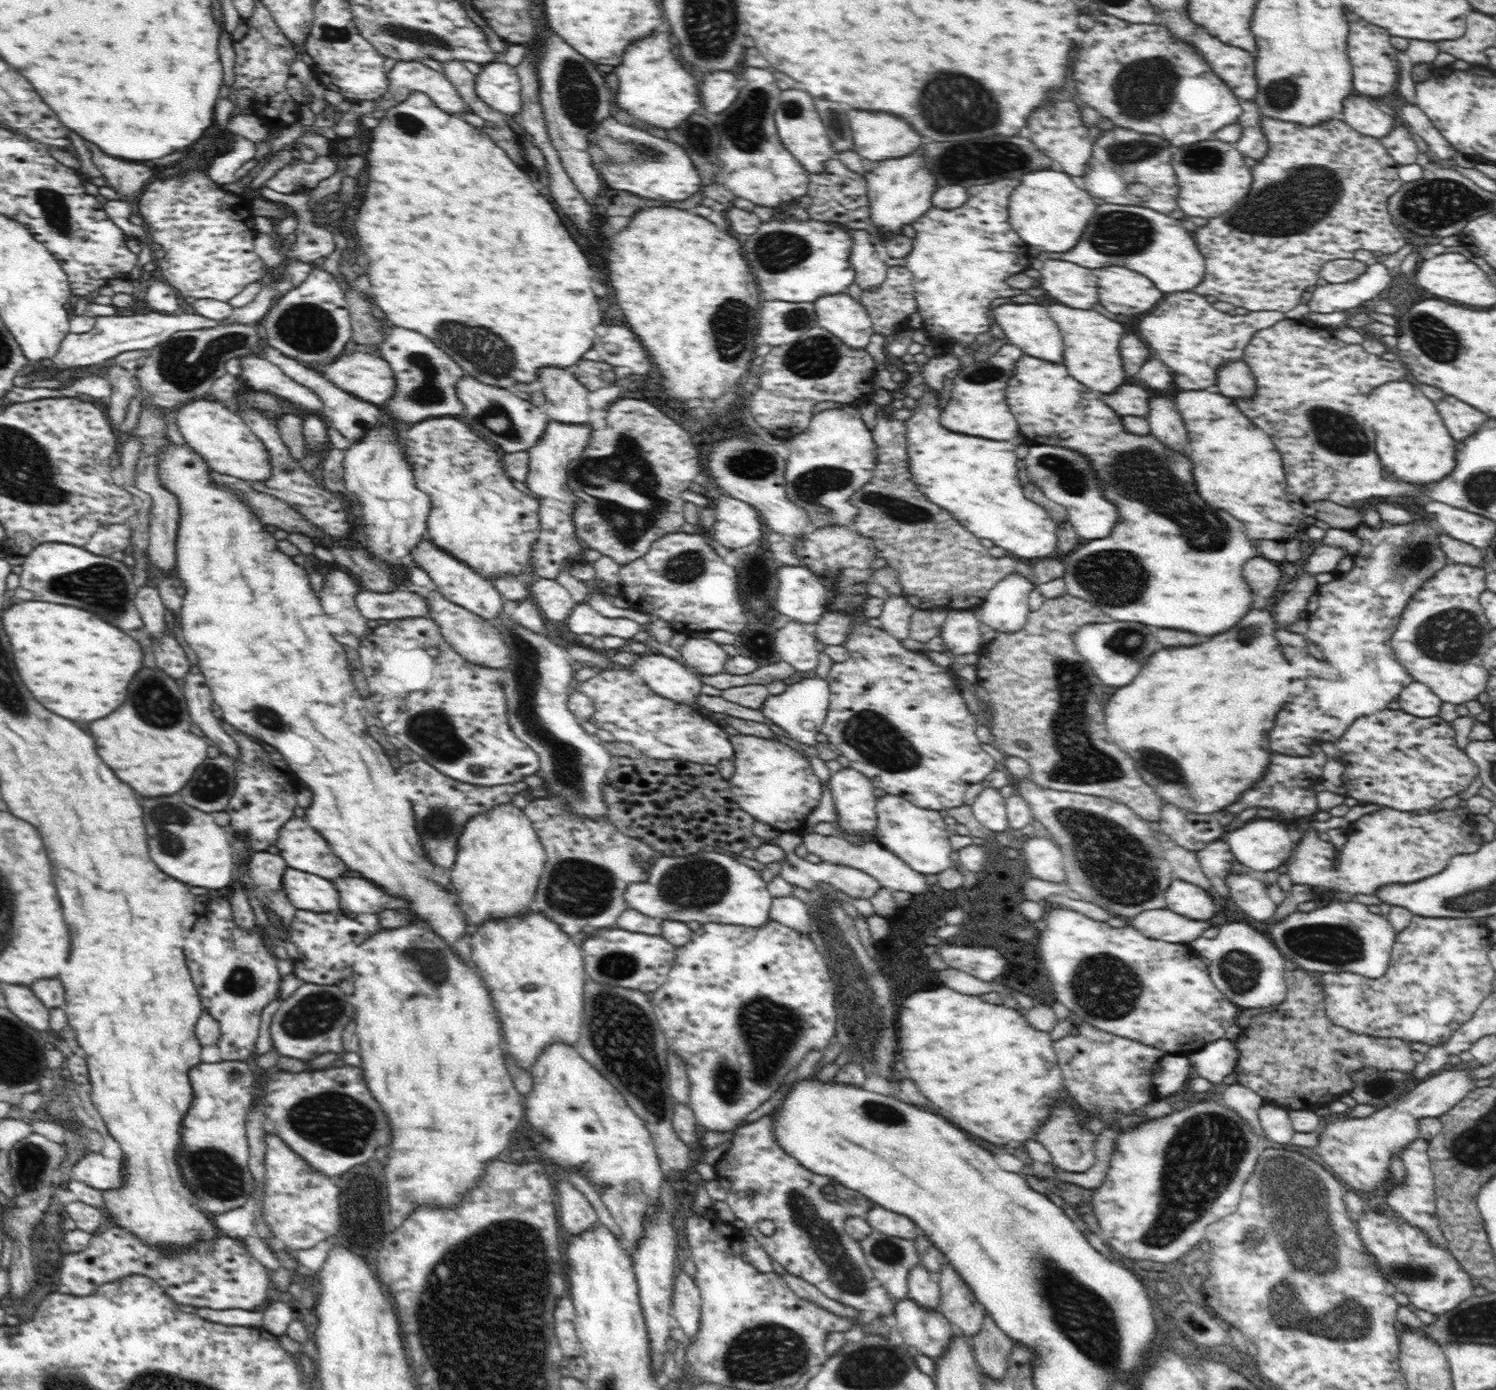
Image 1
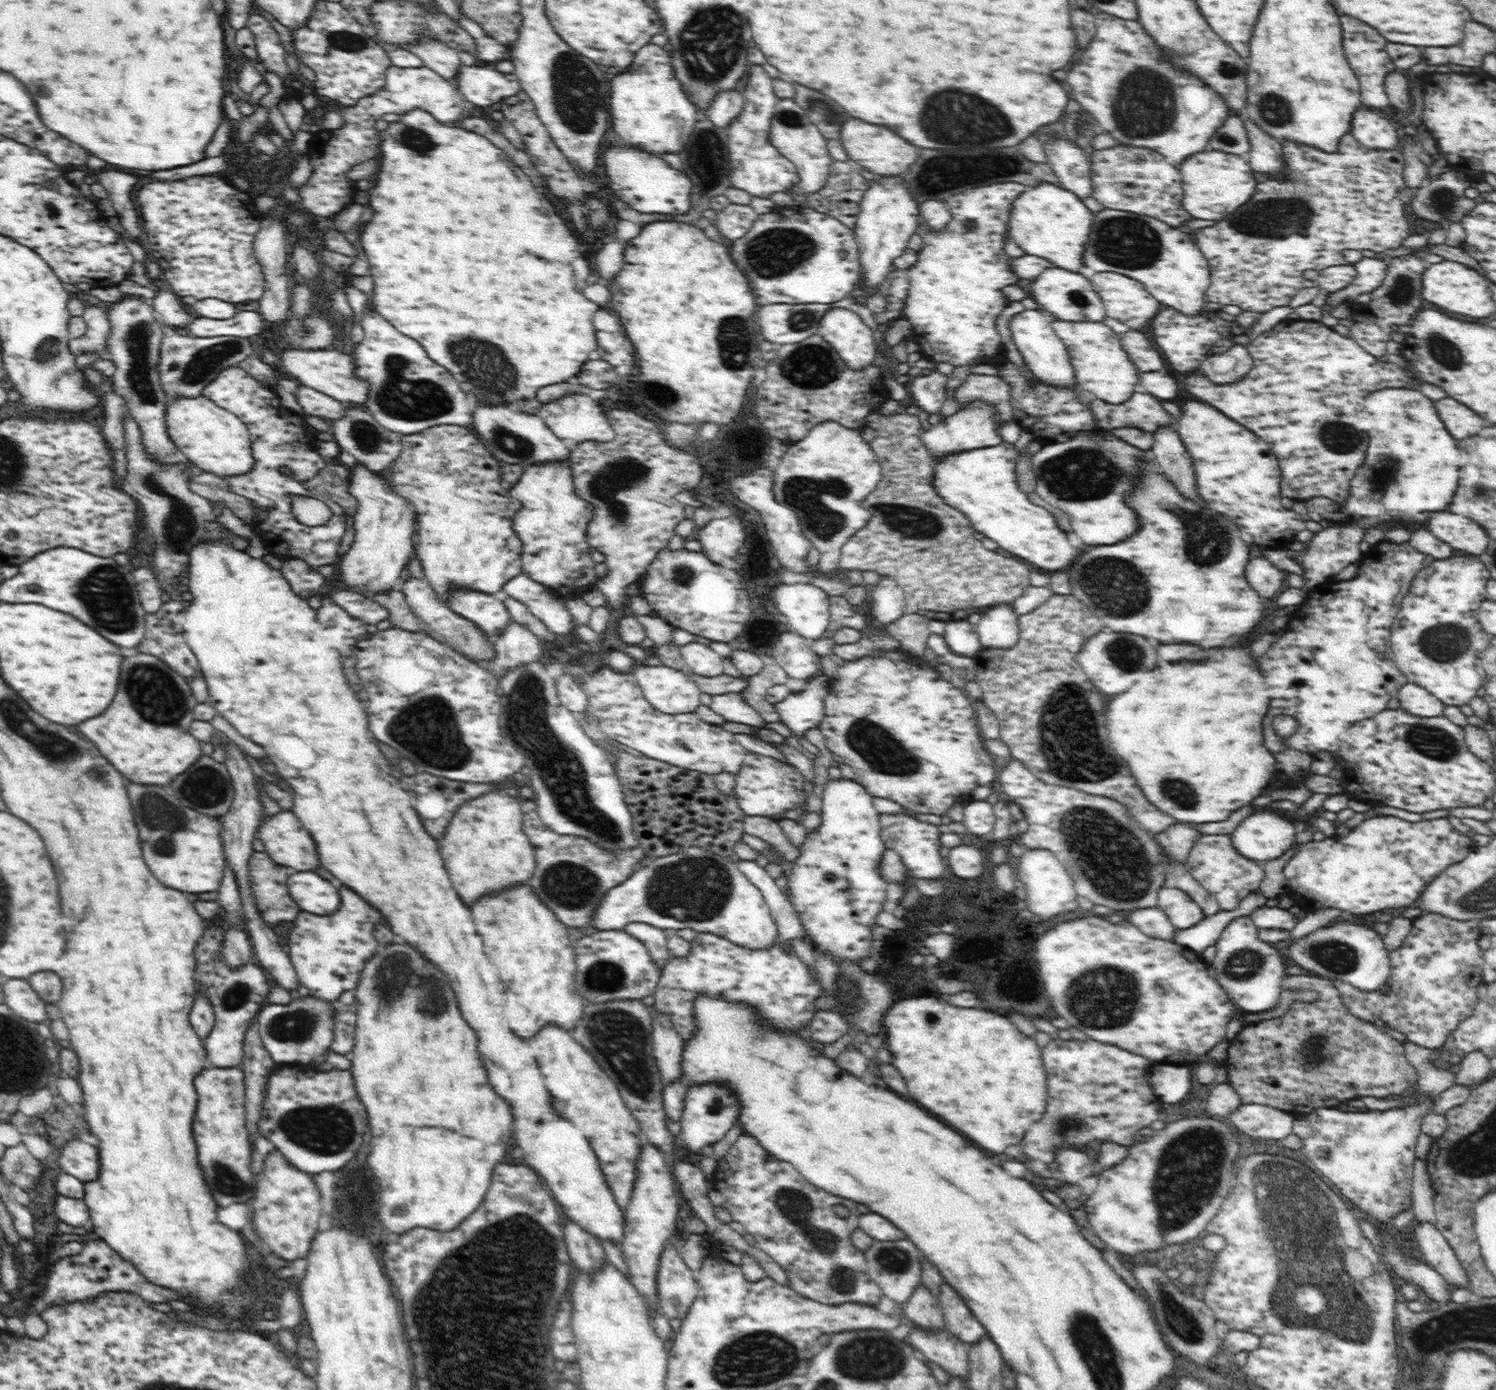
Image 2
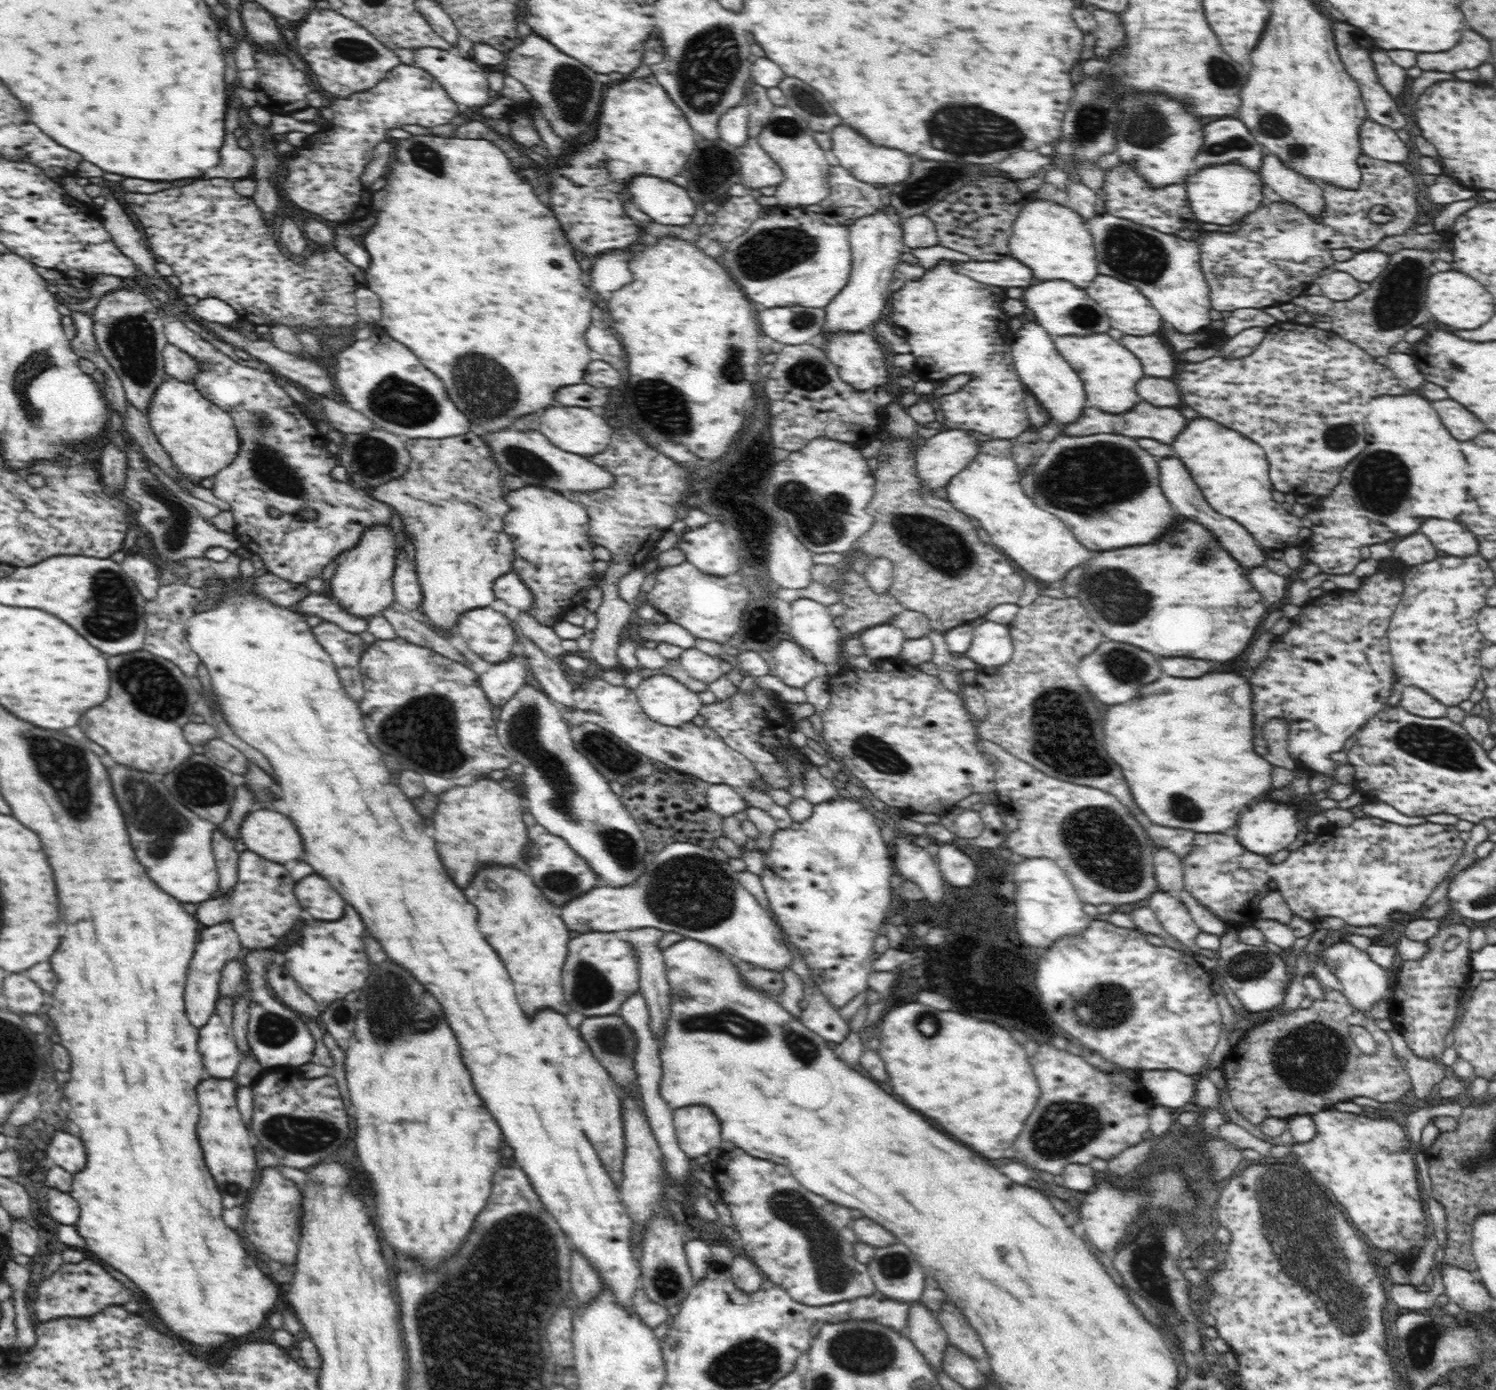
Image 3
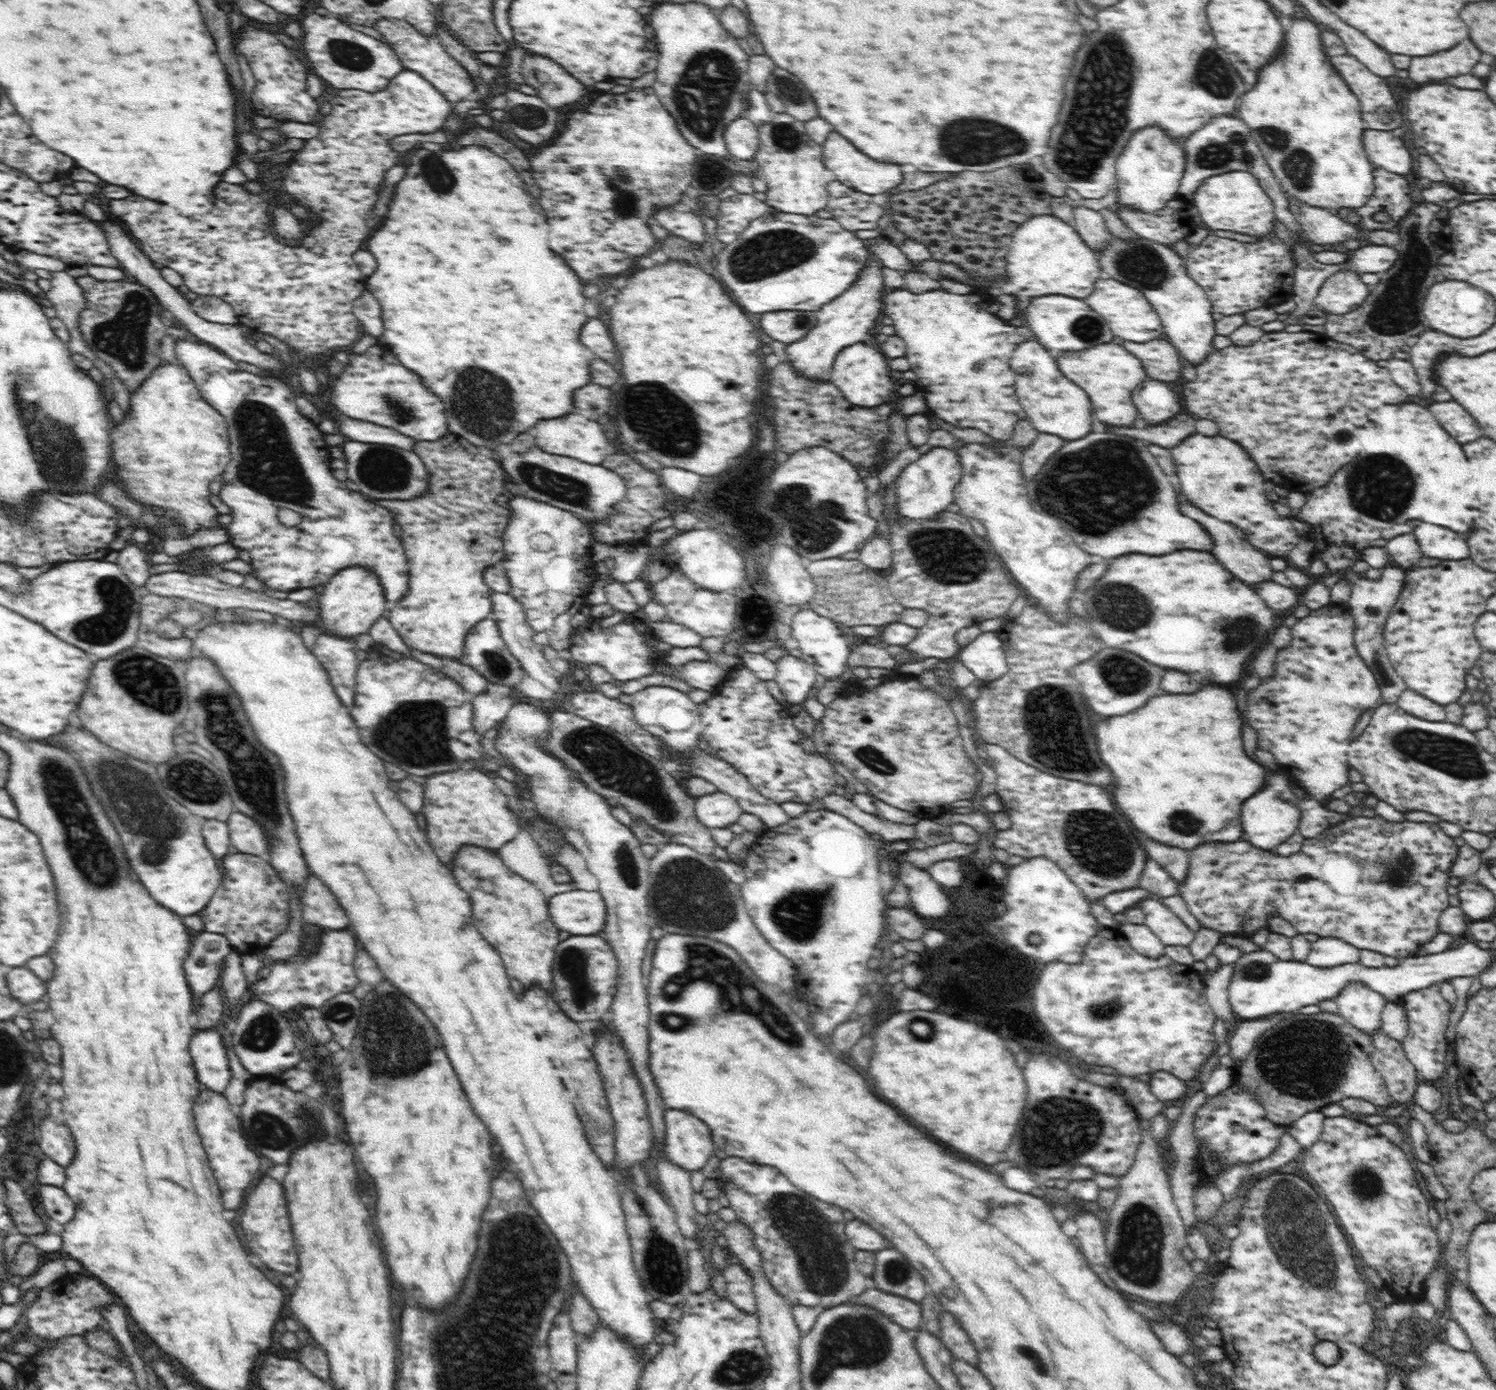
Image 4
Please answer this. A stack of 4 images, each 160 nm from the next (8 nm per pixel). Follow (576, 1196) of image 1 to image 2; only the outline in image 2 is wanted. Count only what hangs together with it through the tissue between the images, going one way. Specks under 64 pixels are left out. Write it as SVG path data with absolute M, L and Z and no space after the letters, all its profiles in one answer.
M568 1219L563 1224L563 1230L563 1239L574 1266L584 1273L598 1273L606 1262L600 1239Z

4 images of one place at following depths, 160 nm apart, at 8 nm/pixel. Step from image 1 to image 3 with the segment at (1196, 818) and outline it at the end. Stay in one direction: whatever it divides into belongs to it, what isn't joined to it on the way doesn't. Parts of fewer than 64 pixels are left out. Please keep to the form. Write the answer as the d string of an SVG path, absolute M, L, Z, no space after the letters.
M1158 847L1153 856L1154 870L1158 880L1156 888L1164 892L1172 892L1176 889L1184 889L1183 860L1170 849Z

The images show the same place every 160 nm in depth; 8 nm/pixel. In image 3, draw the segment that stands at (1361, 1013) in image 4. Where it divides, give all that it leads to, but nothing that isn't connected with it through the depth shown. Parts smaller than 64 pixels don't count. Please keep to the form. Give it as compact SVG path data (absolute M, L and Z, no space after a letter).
M1339 940L1311 957L1315 959L1318 955L1323 958L1325 965L1329 966L1329 970L1332 970L1341 982L1342 995L1349 1000L1350 1007L1354 1007L1356 1011L1371 1016L1369 1014L1371 1006L1378 999L1392 999L1392 989L1388 986L1386 971L1382 966L1376 964L1376 961L1366 953L1366 950L1354 946L1352 943Z

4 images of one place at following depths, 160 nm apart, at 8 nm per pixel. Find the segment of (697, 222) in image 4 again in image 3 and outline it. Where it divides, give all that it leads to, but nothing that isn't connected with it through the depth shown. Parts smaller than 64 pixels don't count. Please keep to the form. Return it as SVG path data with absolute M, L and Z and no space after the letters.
M636 175L628 181L626 190L632 196L632 200L638 204L637 209L648 214L652 218L652 222L684 226L684 224L690 224L694 214L696 214L696 206L690 199L689 192L670 180L650 175Z

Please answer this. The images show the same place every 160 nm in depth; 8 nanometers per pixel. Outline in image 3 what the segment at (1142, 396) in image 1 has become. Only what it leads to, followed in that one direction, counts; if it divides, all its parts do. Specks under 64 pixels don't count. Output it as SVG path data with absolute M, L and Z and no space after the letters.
M1140 402L1136 404L1132 410L1120 414L1108 414L1102 412L1098 408L1084 408L1082 414L1068 426L1064 428L1066 435L1074 436L1090 436L1100 433L1108 433L1122 436L1138 438L1153 438L1158 442L1170 445L1170 442L1182 432L1186 426L1186 418L1178 410L1174 408L1160 408L1160 406L1152 406L1150 402Z

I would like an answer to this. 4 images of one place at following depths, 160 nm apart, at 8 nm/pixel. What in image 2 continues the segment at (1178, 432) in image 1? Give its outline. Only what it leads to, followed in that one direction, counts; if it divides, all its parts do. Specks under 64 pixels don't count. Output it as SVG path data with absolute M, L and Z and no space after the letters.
M1173 425L1158 427L1153 432L1154 442L1149 454L1156 466L1162 468L1162 472L1174 480L1180 492L1192 500L1200 500L1196 494L1196 480L1192 470L1192 458L1188 456L1188 449L1184 441L1180 440L1178 431Z

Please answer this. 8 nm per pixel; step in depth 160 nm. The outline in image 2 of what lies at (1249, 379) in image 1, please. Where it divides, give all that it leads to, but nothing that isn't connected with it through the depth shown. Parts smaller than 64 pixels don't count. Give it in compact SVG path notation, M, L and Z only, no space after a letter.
M1237 343L1226 352L1208 356L1200 366L1200 372L1214 384L1226 385L1244 378L1253 366L1246 344Z

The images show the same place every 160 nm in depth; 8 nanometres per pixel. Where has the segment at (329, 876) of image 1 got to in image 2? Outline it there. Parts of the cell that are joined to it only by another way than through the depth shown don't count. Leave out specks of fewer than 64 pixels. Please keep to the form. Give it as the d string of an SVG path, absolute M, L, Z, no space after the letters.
M283 811L264 817L256 838L262 840L266 853L281 867L290 867L293 872L320 868L316 842L293 812Z

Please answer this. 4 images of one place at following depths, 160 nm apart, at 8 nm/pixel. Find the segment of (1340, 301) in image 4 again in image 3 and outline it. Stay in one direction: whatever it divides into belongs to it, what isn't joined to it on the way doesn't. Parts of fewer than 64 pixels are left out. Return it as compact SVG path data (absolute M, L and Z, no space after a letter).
M1340 270L1325 271L1316 280L1322 295L1334 301L1351 299L1360 289L1360 281L1347 272Z

